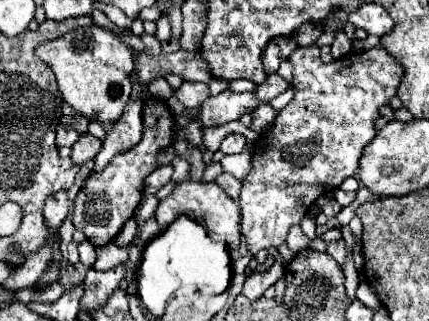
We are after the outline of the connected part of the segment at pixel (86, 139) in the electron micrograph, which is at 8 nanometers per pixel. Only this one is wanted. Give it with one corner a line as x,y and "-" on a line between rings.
81,134
81,138
71,148
73,150
71,152
71,160
75,164
83,164
87,160
93,160
97,156
99,148
101,148
101,140
99,138
95,138
91,134

